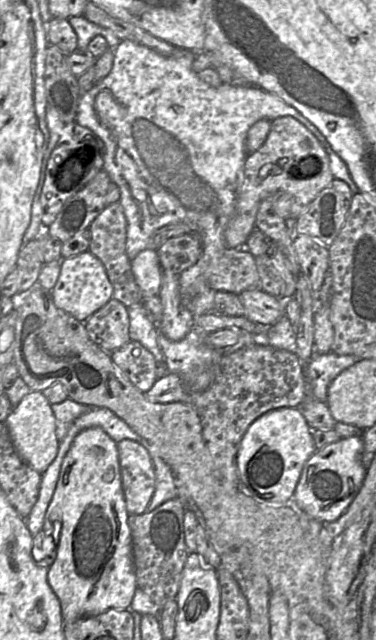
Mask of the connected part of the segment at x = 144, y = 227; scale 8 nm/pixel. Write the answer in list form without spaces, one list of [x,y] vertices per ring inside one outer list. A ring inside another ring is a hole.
[[[73,16],[68,18],[68,21],[77,36],[77,51],[87,53],[89,42],[95,36],[104,37],[109,45],[108,49],[114,49],[114,60],[110,73],[101,81],[98,81],[98,83],[91,90],[81,95],[75,121],[79,125],[94,132],[104,143],[105,153],[103,169],[109,175],[111,182],[116,184],[119,188],[119,203],[123,207],[127,220],[126,253],[129,259],[132,260],[139,252],[149,249],[149,240],[153,233],[164,226],[176,223],[185,223],[189,225],[200,236],[202,242],[202,255],[194,265],[187,268],[179,275],[180,293],[183,304],[191,311],[194,319],[201,315],[210,313],[213,311],[214,296],[217,291],[212,289],[207,283],[205,279],[205,271],[211,263],[215,263],[228,249],[225,243],[224,232],[234,213],[238,187],[238,175],[242,170],[247,156],[246,137],[248,130],[261,119],[269,119],[273,121],[278,117],[291,116],[301,122],[319,140],[325,149],[330,146],[324,135],[312,122],[304,117],[296,108],[287,104],[279,96],[268,93],[254,86],[236,86],[222,83],[220,86],[213,87],[202,82],[192,68],[196,56],[196,53],[193,51],[178,51],[178,53],[172,57],[165,57],[133,41],[122,41],[110,29],[92,23],[83,16]]]

